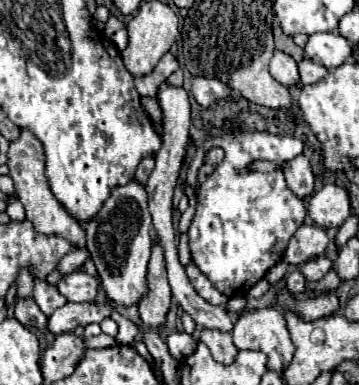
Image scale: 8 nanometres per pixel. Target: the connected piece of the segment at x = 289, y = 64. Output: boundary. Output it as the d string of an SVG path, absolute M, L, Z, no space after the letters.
M274 52L274 58L270 62L270 74L280 82L284 84L286 88L290 86L300 86L300 74L298 74L298 62L284 54L284 52Z

